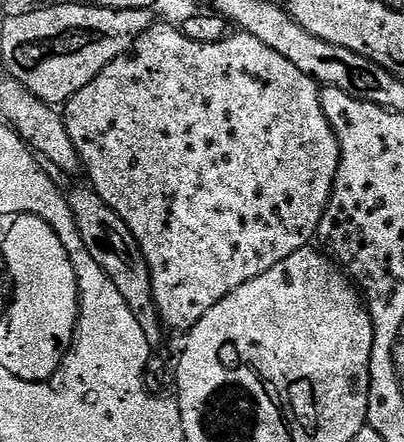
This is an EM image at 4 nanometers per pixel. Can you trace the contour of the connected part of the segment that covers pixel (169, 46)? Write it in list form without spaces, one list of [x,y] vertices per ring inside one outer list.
[[[152,24],[127,53],[117,56],[113,64],[106,66],[93,81],[81,88],[81,92],[66,102],[63,122],[67,125],[69,140],[73,140],[77,148],[82,169],[85,174],[87,170],[91,177],[90,185],[99,193],[101,200],[105,200],[105,204],[109,204],[109,208],[125,220],[129,232],[133,232],[149,264],[159,317],[168,327],[190,331],[202,320],[205,312],[225,300],[229,292],[269,272],[269,268],[281,264],[281,260],[293,256],[293,252],[312,245],[319,232],[321,216],[331,199],[339,167],[339,141],[321,108],[320,89],[320,83],[301,72],[297,64],[289,64],[281,52],[273,52],[269,44],[261,44],[261,40],[252,34],[231,32],[219,42],[194,42],[183,35],[178,25]]]

